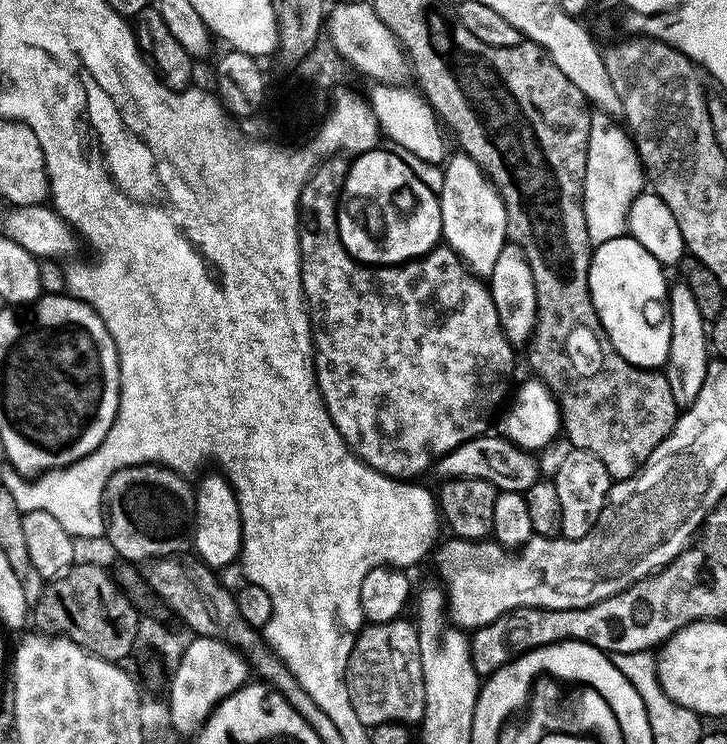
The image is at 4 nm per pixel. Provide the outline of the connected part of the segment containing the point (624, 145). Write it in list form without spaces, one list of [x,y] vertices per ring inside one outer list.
[[[593,111],[588,135],[586,174],[584,175],[586,230],[588,239],[593,245],[610,242],[610,238],[625,235],[630,206],[634,198],[645,191],[645,188],[644,170],[627,131],[605,112]]]

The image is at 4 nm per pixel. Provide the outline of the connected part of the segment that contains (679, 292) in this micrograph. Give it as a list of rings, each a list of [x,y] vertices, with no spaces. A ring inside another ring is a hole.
[[[683,278],[677,279],[668,289],[668,317],[670,318],[670,354],[662,371],[670,382],[677,409],[683,410],[698,398],[702,382],[706,382],[706,370],[710,363],[710,332],[704,316],[694,302],[694,293]]]

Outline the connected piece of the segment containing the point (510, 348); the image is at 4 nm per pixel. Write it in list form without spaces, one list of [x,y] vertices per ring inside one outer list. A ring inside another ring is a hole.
[[[337,154],[321,160],[320,165],[312,171],[312,176],[304,184],[300,195],[300,281],[304,287],[304,303],[308,309],[308,318],[312,321],[312,347],[316,357],[316,385],[320,388],[320,397],[324,399],[326,410],[348,447],[355,456],[360,457],[375,472],[391,476],[394,480],[411,481],[420,478],[424,471],[431,469],[441,456],[454,450],[462,442],[473,440],[489,431],[488,423],[497,415],[498,409],[509,395],[508,379],[512,376],[512,367],[516,364],[514,345],[506,338],[498,310],[494,306],[492,293],[481,277],[472,273],[460,259],[453,248],[437,246],[421,256],[419,260],[409,260],[406,264],[395,266],[369,266],[362,264],[349,254],[340,241],[340,231],[336,214],[340,193],[344,191],[346,160]]]

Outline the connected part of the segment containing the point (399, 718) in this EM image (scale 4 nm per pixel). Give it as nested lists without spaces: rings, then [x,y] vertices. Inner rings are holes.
[[[401,618],[361,628],[348,659],[344,681],[354,714],[358,714],[365,726],[394,723],[412,726],[423,721],[426,690],[415,623]]]

